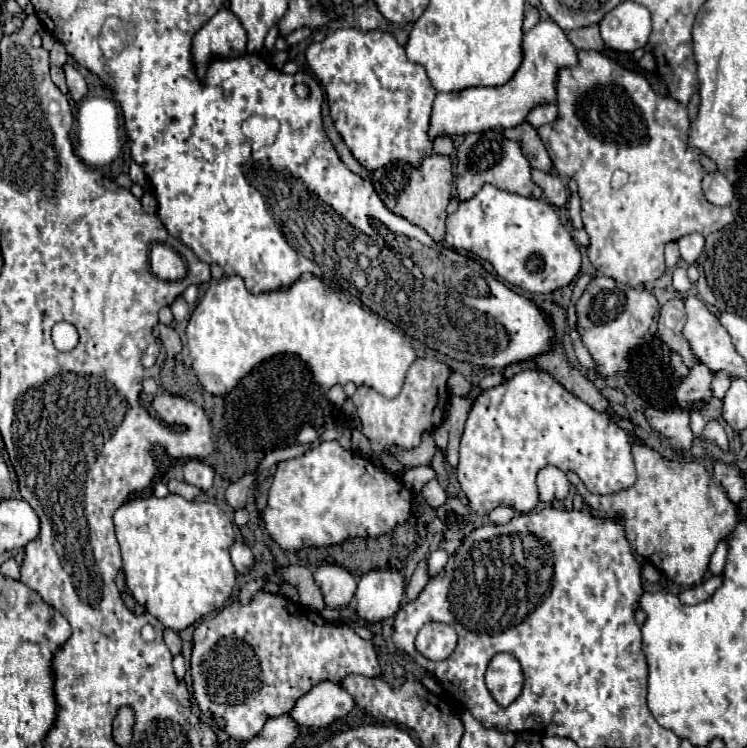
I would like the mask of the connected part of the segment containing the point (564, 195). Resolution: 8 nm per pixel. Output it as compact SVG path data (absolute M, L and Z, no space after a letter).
M534 170L532 172L532 180L544 190L546 194L546 200L554 206L564 206L568 202L568 196L570 196L570 190L566 188L566 184L562 182L562 178L554 172L540 172L540 170Z

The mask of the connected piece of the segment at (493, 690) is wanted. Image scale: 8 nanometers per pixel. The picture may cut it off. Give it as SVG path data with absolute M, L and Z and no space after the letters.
M496 654L488 666L486 678L490 680L490 694L500 706L510 706L520 696L524 686L520 662L510 654Z

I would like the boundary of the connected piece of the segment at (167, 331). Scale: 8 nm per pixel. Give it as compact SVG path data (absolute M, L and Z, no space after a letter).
M156 324L156 328L154 328L154 338L158 338L158 340L164 344L166 352L178 354L178 352L180 352L180 348L182 348L182 344L180 344L180 336L174 332L174 328L172 328L172 326Z

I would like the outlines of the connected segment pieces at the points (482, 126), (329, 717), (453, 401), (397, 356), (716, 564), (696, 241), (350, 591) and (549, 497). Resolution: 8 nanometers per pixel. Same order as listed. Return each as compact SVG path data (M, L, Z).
M540 20L524 34L524 60L510 82L496 88L464 88L458 92L438 92L430 118L430 138L440 134L458 136L468 132L484 132L490 128L514 128L522 124L528 112L540 104L556 102L556 76L560 68L576 64L578 48L568 40L566 32L554 20Z
M320 682L306 696L302 696L294 710L292 718L300 726L324 728L338 718L344 718L354 708L354 698L338 682Z
M452 396L446 408L446 416L444 416L444 428L450 434L448 440L448 448L446 448L446 462L456 468L458 464L458 446L460 446L460 438L464 434L464 424L466 424L466 416L472 408L472 400L468 398L458 398Z
M304 274L302 278L298 278L294 284L286 286L286 288L270 290L270 292L262 292L262 294L250 294L250 292L244 288L242 278L238 278L238 276L214 280L214 282L210 284L210 288L206 290L204 298L198 302L198 306L196 306L196 310L192 312L192 316L190 316L188 326L186 326L186 338L188 338L190 356L192 356L192 370L194 370L196 378L200 380L200 384L204 386L204 390L210 392L210 394L214 394L214 396L224 396L224 394L228 394L228 392L230 392L256 364L260 364L262 360L266 360L266 358L270 358L270 356L276 356L276 354L296 354L296 356L300 356L300 360L304 360L304 362L310 366L314 380L325 390L336 386L336 384L344 386L344 384L348 384L348 382L354 382L356 386L370 386L370 388L374 388L376 392L380 392L380 394L386 396L386 398L396 398L396 396L400 394L400 388L404 386L404 376L406 376L408 368L410 368L410 366L416 362L416 358L418 358L416 352L414 352L414 348L412 348L412 344L410 344L410 340L408 340L408 336L406 336L401 329L390 321L381 318L360 302L343 300L332 289L328 290L328 288L324 288L322 280L316 278L316 276L312 276L312 274Z
M722 540L722 542L718 544L718 548L716 548L716 552L714 552L714 554L712 554L712 558L710 558L710 572L712 572L714 576L722 574L722 570L724 570L726 550L728 550L728 546L726 546L726 542Z
M688 234L688 236L682 236L678 240L680 244L680 256L688 262L688 264L694 264L702 252L702 246L704 246L704 238L700 234Z
M322 564L314 572L314 582L318 582L326 606L340 608L348 606L356 592L356 578L338 564Z
M544 466L538 472L538 492L544 504L552 504L554 500L564 500L568 496L570 482L560 468Z

